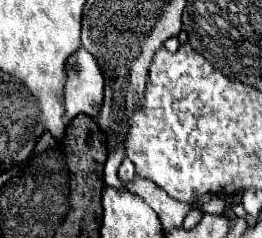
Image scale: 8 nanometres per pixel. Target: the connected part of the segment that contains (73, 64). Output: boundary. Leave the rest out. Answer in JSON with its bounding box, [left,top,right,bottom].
[63,48,103,122]

